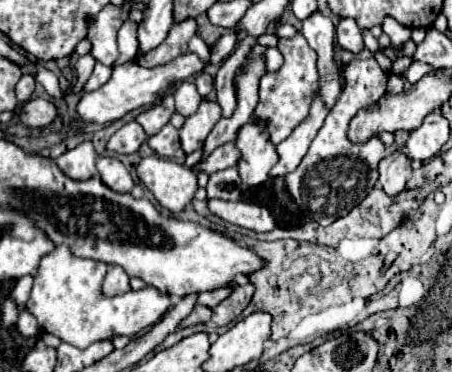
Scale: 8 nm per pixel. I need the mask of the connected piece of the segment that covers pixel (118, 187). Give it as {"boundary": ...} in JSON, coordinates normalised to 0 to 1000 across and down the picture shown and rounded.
{"boundary":[[[219,422],[215,460],[223,470],[223,487],[259,519],[285,519],[299,497],[281,449],[254,422]]]}

